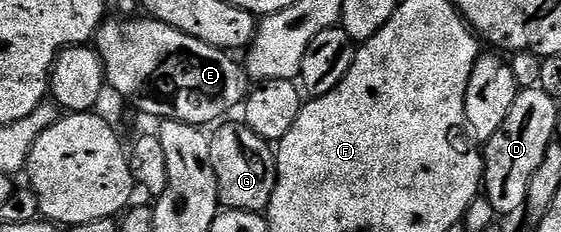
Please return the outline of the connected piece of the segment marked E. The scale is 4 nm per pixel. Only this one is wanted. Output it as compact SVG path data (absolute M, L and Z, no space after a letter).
M113 17L106 18L97 28L95 50L105 66L105 82L125 99L130 99L145 115L158 115L158 120L174 119L189 123L193 127L204 128L205 123L216 124L224 120L232 107L240 108L247 98L251 83L247 72L232 54L221 51L199 37L191 37L171 25L152 17Z

